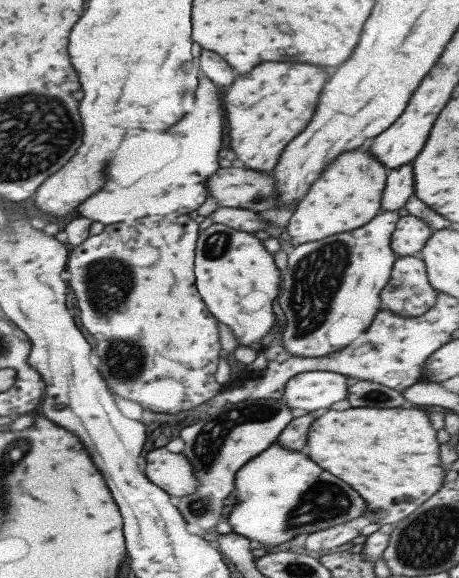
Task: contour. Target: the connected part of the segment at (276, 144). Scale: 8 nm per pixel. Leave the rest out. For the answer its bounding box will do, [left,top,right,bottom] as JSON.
[221,62,325,174]

